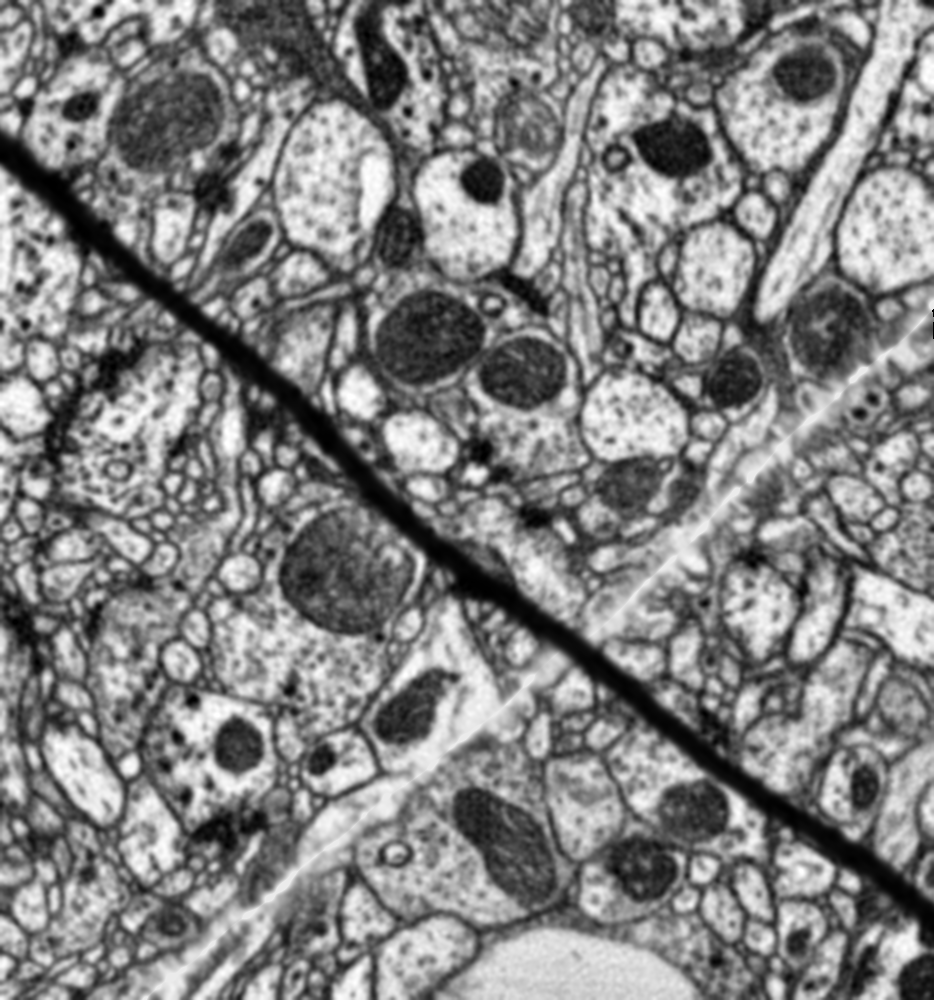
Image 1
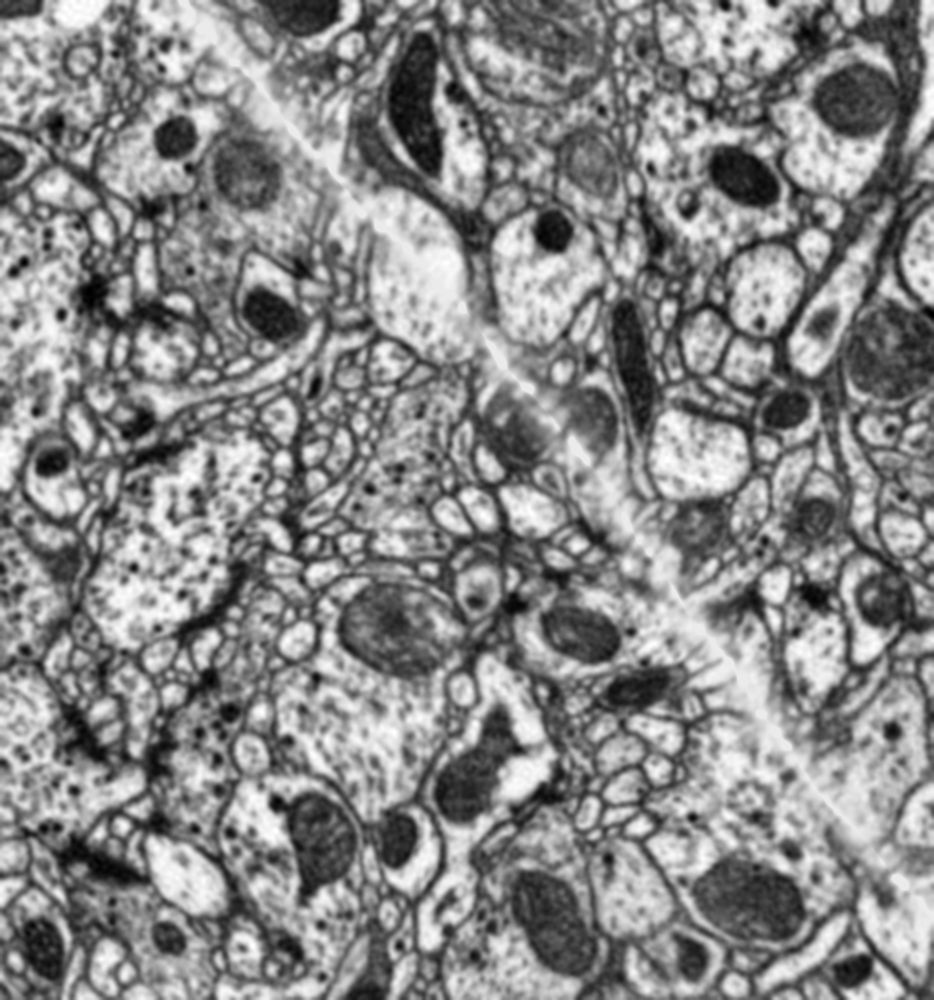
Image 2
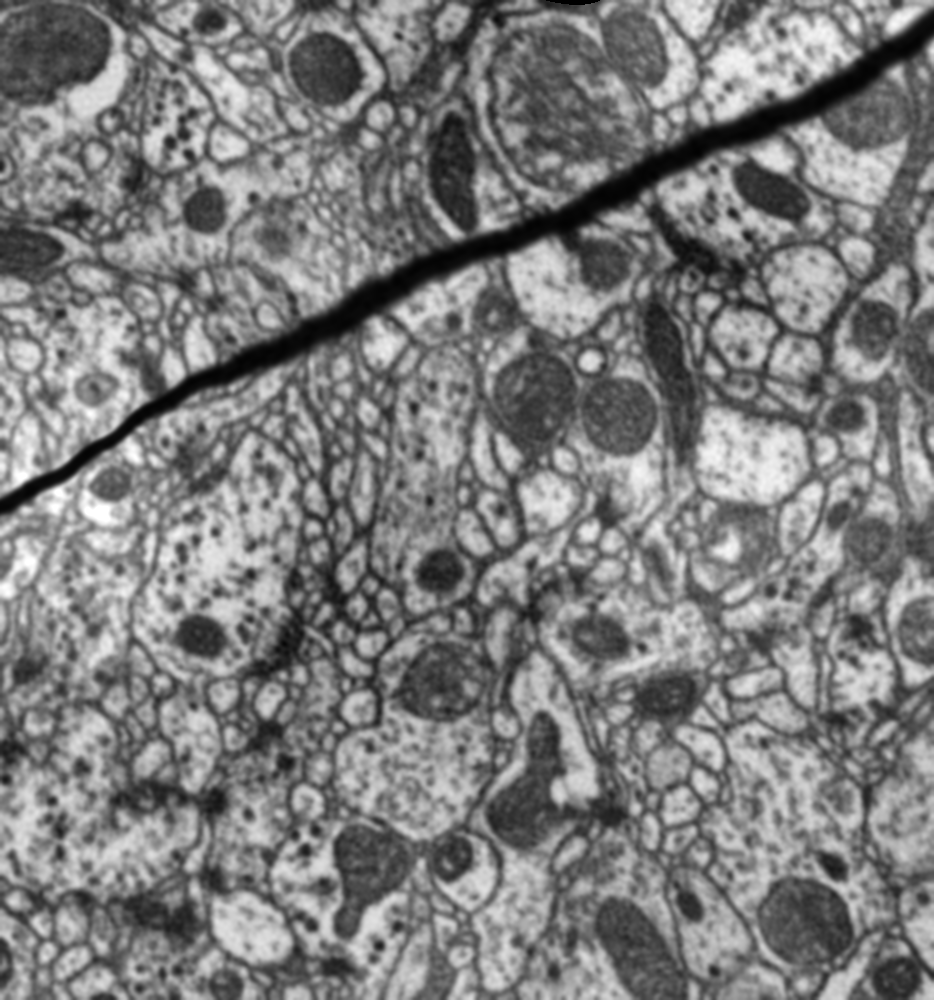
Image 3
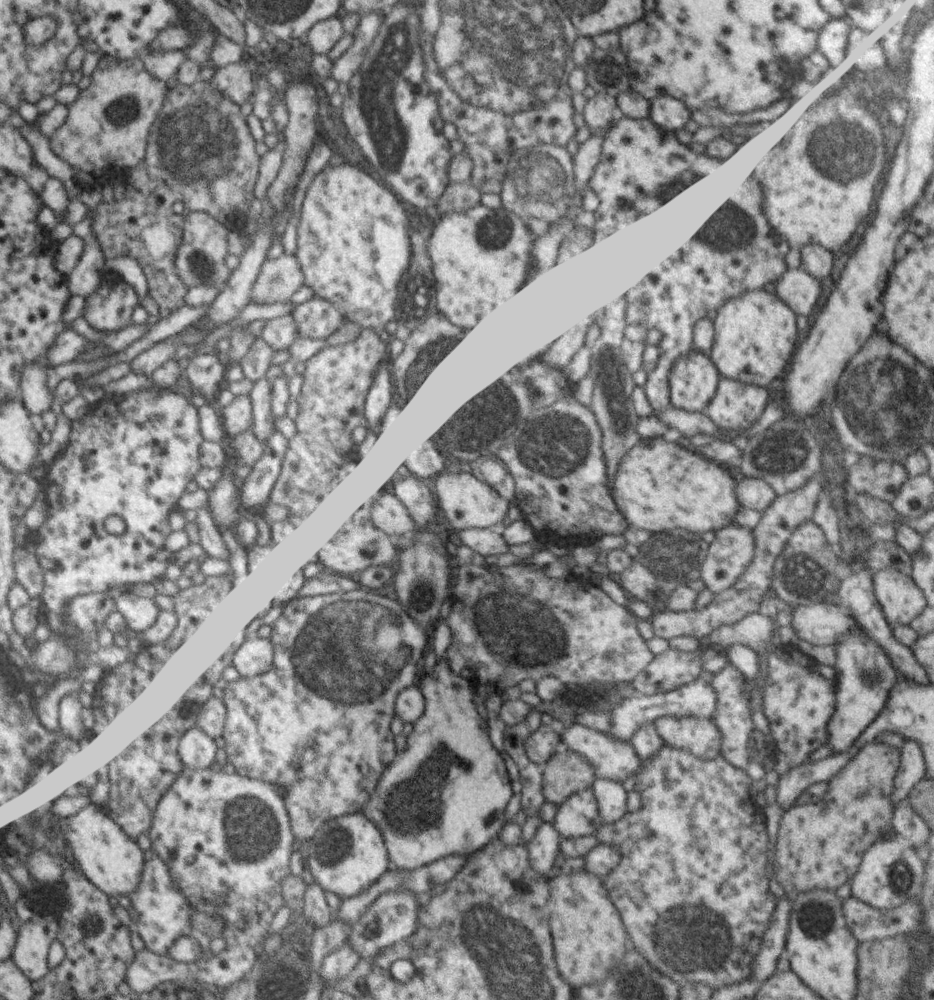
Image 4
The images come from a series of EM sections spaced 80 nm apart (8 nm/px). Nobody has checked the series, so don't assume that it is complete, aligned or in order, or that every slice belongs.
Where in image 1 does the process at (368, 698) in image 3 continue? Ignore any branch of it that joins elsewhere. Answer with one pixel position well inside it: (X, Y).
(241, 573)

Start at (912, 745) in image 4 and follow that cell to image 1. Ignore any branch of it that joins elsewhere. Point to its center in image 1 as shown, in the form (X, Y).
(881, 670)

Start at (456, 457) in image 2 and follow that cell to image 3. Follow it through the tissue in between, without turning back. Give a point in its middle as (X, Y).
(480, 452)

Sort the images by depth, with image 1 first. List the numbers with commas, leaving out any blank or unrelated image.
1, 4, 2, 3

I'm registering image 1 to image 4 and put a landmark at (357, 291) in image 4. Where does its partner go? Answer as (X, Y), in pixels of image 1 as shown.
(334, 239)

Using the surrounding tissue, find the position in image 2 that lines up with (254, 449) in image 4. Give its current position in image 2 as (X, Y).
(324, 473)

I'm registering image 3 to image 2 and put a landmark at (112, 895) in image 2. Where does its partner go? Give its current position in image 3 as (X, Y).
(170, 957)

